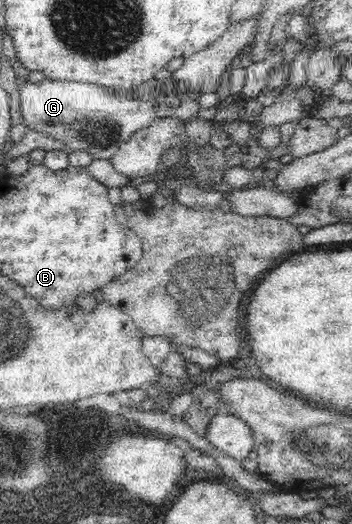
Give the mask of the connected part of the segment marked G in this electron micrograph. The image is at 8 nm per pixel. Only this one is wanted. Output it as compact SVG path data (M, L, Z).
M16 79L16 84L20 93L20 112L28 129L60 140L72 151L85 150L94 159L109 160L122 142L157 119L158 105L128 98L130 92L117 94L112 88L64 80L44 79L40 84L32 84L28 79L24 82Z

